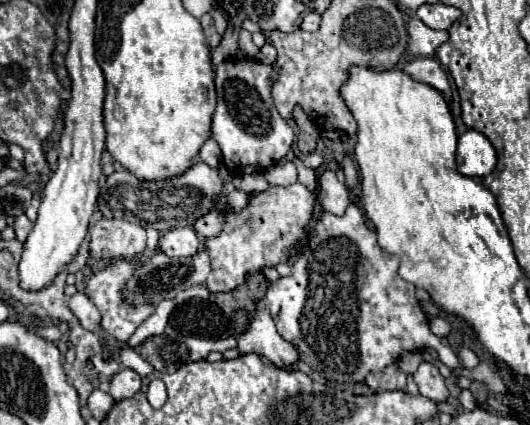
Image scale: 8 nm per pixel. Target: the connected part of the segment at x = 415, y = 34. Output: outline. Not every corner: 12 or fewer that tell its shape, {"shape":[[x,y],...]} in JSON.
{"shape":[[409,19],[409,53],[433,55],[449,39],[447,31],[429,29]]}

